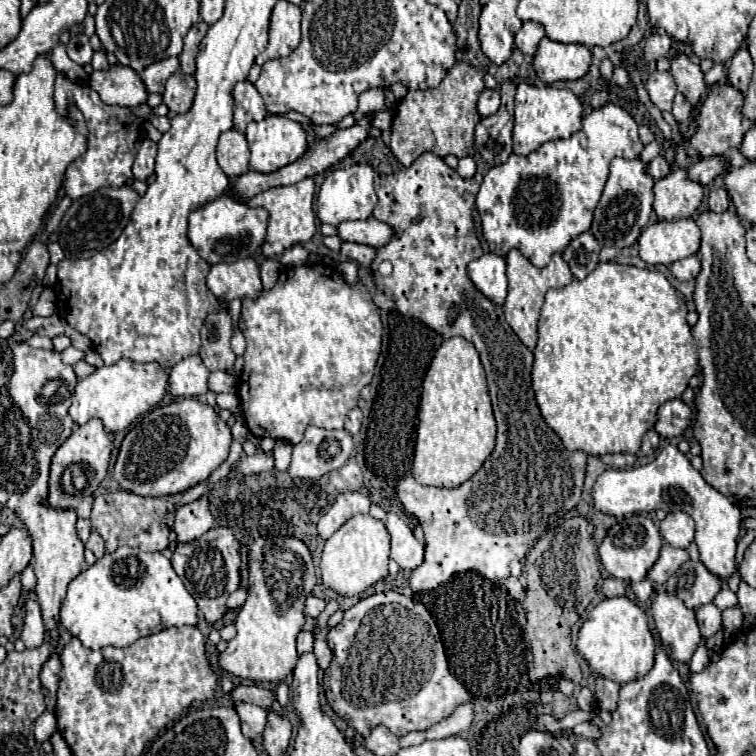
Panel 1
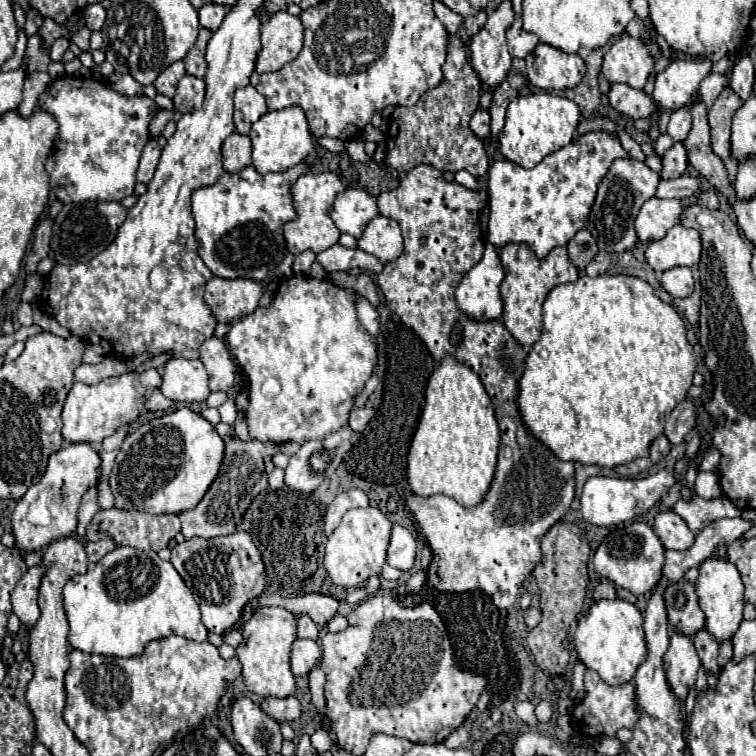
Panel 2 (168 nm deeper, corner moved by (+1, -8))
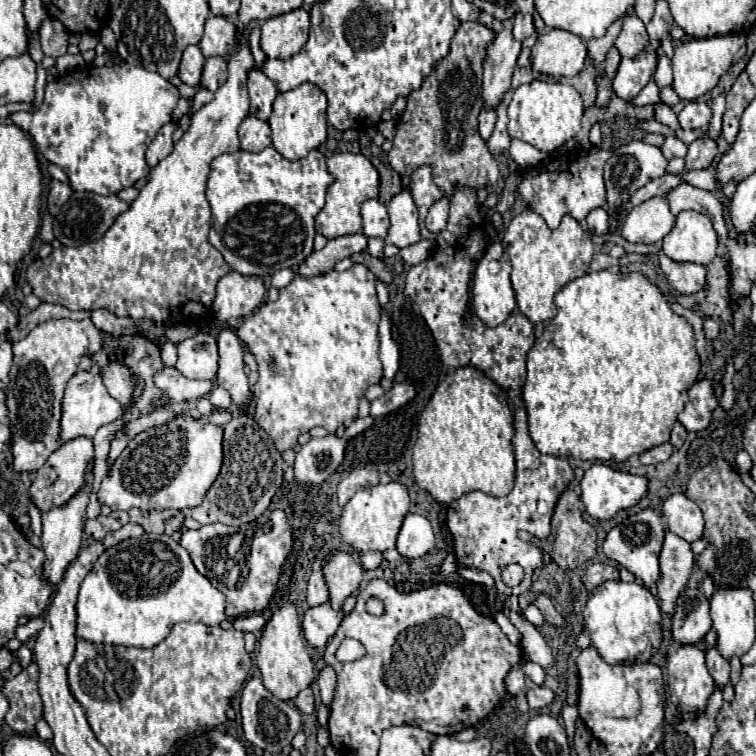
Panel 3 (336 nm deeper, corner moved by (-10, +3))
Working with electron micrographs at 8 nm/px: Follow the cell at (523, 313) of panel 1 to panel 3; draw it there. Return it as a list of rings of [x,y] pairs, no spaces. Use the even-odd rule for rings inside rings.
[[[525,208],[507,222],[501,244],[507,250],[513,266],[511,282],[517,306],[533,324],[547,322],[555,316],[555,302],[553,302],[555,294],[567,282],[587,274],[595,254],[593,240],[585,236],[585,230],[575,218],[563,216],[559,228],[549,230],[545,220],[537,212],[531,212],[531,208]]]

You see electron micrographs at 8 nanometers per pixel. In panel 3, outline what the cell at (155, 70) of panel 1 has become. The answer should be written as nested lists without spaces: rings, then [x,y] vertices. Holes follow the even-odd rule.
[[[189,46],[183,52],[183,60],[179,66],[179,78],[189,84],[189,86],[199,86],[201,84],[201,72],[203,72],[203,64],[205,64],[205,56],[201,54],[199,46]]]

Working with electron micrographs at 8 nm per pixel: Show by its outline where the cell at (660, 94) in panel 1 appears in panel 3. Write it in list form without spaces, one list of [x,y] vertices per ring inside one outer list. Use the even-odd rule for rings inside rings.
[[[727,34],[727,36],[713,36],[713,38],[699,38],[699,40],[691,40],[681,44],[679,48],[675,48],[675,56],[673,56],[673,90],[679,94],[679,98],[683,100],[697,100],[699,96],[711,92],[719,78],[731,68],[733,64],[733,56],[735,52],[743,46],[743,36],[735,36],[735,34]]]

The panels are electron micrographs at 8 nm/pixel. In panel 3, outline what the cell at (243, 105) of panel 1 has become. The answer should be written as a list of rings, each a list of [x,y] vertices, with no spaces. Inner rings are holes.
[[[253,68],[247,78],[247,88],[251,96],[251,114],[259,120],[269,120],[271,106],[277,96],[275,84],[259,68]]]

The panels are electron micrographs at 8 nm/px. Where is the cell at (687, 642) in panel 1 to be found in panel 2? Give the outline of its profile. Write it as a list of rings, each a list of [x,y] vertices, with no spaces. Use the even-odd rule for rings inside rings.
[[[678,631],[670,633],[670,647],[664,655],[664,669],[668,683],[678,699],[686,699],[688,689],[696,683],[696,673],[700,669],[698,651],[688,635],[680,635]]]

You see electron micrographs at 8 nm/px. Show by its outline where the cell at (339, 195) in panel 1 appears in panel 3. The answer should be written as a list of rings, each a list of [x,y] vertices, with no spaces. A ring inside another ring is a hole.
[[[367,200],[361,204],[363,234],[367,238],[385,238],[389,232],[389,216],[385,204],[379,200]]]

